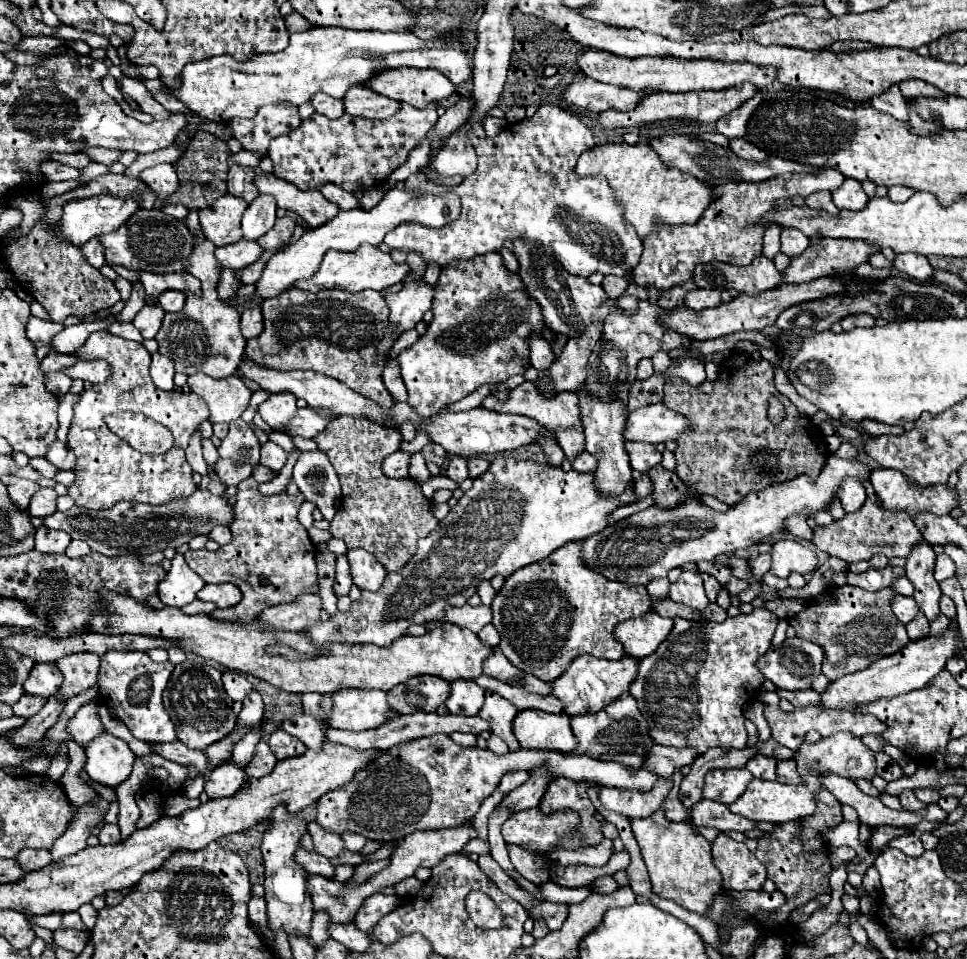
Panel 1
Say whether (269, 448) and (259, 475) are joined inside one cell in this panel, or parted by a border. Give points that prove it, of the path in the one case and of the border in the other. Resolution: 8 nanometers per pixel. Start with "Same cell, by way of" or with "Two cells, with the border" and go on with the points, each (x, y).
Two cells, with the border (259, 464), (264, 465), (264, 467), (269, 467), (272, 471), (277, 472)

